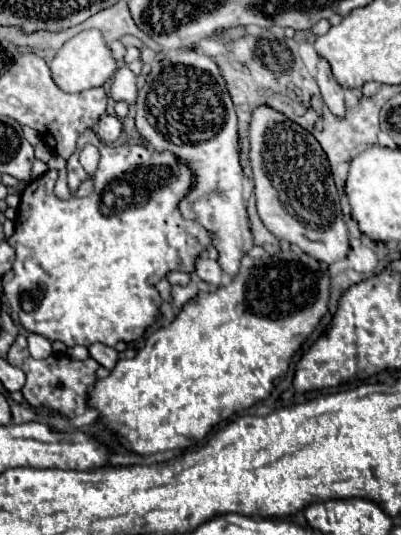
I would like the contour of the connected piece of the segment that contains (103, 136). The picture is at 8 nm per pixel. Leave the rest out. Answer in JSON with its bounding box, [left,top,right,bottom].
[95,115,121,143]

